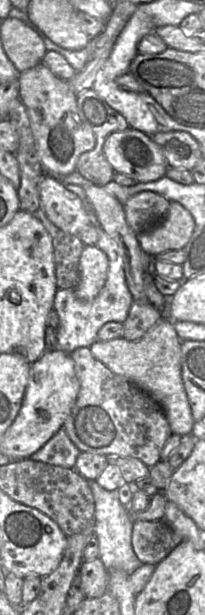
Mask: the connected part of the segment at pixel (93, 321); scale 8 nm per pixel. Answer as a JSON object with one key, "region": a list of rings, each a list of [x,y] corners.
{"region":[[[72,183],[66,184],[65,187],[69,191],[75,193],[83,201],[92,223],[98,230],[98,241],[95,246],[105,252],[108,257],[107,279],[104,287],[97,297],[89,301],[81,300],[75,295],[73,288],[58,288],[55,294],[53,308],[58,312],[60,317],[60,323],[56,329],[57,349],[71,353],[80,347],[90,347],[95,341],[97,341],[98,331],[105,323],[123,323],[128,316],[130,307],[134,300],[126,283],[124,263],[121,255],[119,254],[118,247],[116,243],[99,226],[97,217],[87,200],[84,188],[80,185]]]}

